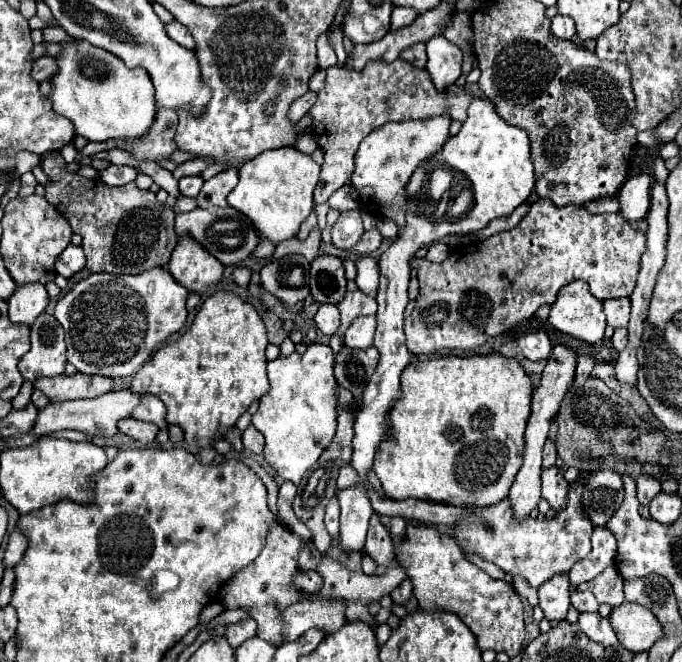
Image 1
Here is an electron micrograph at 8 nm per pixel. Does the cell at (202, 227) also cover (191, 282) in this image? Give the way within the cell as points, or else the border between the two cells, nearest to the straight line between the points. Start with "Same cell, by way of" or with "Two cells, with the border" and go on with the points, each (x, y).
Two cells, with the border (179, 236), (190, 236), (193, 240), (197, 241), (197, 244), (206, 249), (208, 253), (211, 253), (215, 260), (223, 263), (224, 266)

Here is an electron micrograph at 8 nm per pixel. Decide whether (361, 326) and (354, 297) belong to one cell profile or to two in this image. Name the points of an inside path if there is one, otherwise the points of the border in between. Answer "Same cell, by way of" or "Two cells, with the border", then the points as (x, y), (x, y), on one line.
Two cells, with the border (342, 340), (344, 338), (344, 333), (346, 332), (346, 329), (350, 326), (350, 323), (352, 323), (352, 321), (356, 319), (356, 317), (375, 316)

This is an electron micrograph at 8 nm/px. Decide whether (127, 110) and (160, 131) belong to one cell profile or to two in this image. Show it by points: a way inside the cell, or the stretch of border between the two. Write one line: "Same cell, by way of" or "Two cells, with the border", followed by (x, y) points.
Two cells, with the border (90, 142), (104, 142), (118, 140), (119, 138), (135, 140), (138, 137), (145, 136), (153, 125), (157, 108)

